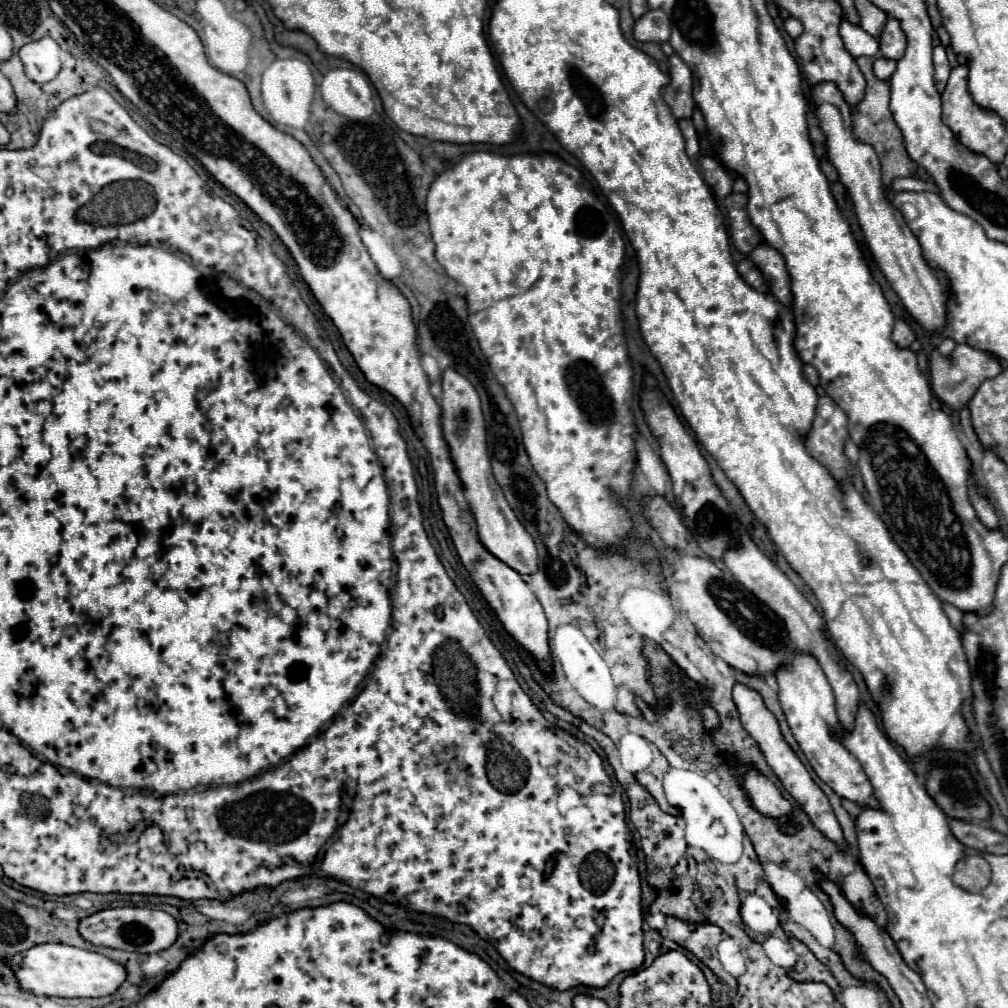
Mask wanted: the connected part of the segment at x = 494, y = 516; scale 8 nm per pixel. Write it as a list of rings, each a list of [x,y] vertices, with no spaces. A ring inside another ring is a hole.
[[[446,369],[442,375],[442,437],[450,449],[452,463],[458,471],[458,479],[462,483],[462,493],[468,503],[468,511],[476,521],[476,531],[480,543],[490,551],[496,559],[506,563],[510,569],[518,571],[520,575],[532,575],[538,569],[538,553],[532,535],[524,529],[524,525],[514,515],[512,507],[504,499],[500,485],[496,483],[490,457],[486,449],[486,427],[480,409],[480,399],[476,401],[478,393],[472,383],[456,373],[454,369]]]

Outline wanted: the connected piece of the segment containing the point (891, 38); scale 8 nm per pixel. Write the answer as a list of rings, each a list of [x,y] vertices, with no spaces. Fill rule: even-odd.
[[[890,17],[884,25],[884,31],[880,35],[880,51],[882,57],[888,59],[900,59],[904,55],[904,31],[894,17]]]

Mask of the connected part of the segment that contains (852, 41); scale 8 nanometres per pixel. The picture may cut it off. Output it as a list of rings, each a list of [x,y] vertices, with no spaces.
[[[842,19],[840,35],[842,35],[844,45],[852,57],[862,57],[862,55],[876,57],[878,55],[878,39],[868,35],[862,27],[852,25],[846,19]]]

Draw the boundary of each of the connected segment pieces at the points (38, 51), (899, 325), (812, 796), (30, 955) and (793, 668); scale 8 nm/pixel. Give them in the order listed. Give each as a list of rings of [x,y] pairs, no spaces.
[[[44,37],[40,41],[24,45],[18,51],[18,55],[20,55],[22,63],[24,63],[28,79],[32,79],[36,83],[52,81],[60,71],[62,49],[50,37]]]
[[[896,321],[894,331],[892,331],[892,341],[900,349],[906,349],[906,347],[910,347],[914,343],[914,333],[912,333],[912,329],[904,321]]]
[[[734,683],[734,689],[732,689],[732,699],[734,699],[734,705],[740,713],[740,721],[742,721],[742,727],[746,729],[746,733],[758,743],[766,763],[772,767],[774,775],[780,779],[780,783],[784,785],[784,789],[796,799],[796,803],[802,807],[802,811],[810,817],[810,821],[814,823],[814,827],[826,837],[830,839],[832,843],[836,843],[836,847],[840,851],[846,849],[846,841],[844,841],[844,835],[842,835],[842,827],[840,823],[836,821],[836,815],[832,811],[832,805],[828,801],[828,797],[824,795],[824,791],[814,783],[814,779],[810,777],[808,769],[804,767],[804,763],[798,759],[798,755],[792,751],[792,747],[786,743],[786,739],[782,737],[782,731],[780,731],[780,725],[778,721],[774,719],[774,715],[766,709],[764,701],[762,701],[762,695],[758,695],[758,691],[746,687],[744,683]]]
[[[36,945],[8,959],[22,989],[46,997],[106,997],[126,981],[126,967],[100,953],[72,945]]]
[[[798,653],[798,659],[794,659],[794,663],[790,663],[790,667],[782,667],[782,671],[776,671],[776,681],[778,681],[778,697],[780,697],[780,705],[786,715],[786,721],[790,725],[802,753],[806,755],[812,769],[816,771],[816,775],[826,785],[830,785],[840,797],[846,797],[846,799],[858,803],[860,807],[876,807],[876,799],[872,795],[872,785],[870,785],[866,773],[862,771],[862,765],[850,751],[844,749],[844,745],[840,741],[832,739],[832,735],[830,735],[840,725],[840,721],[836,717],[832,687],[826,679],[824,671],[820,669],[818,661],[814,659],[814,655]]]

